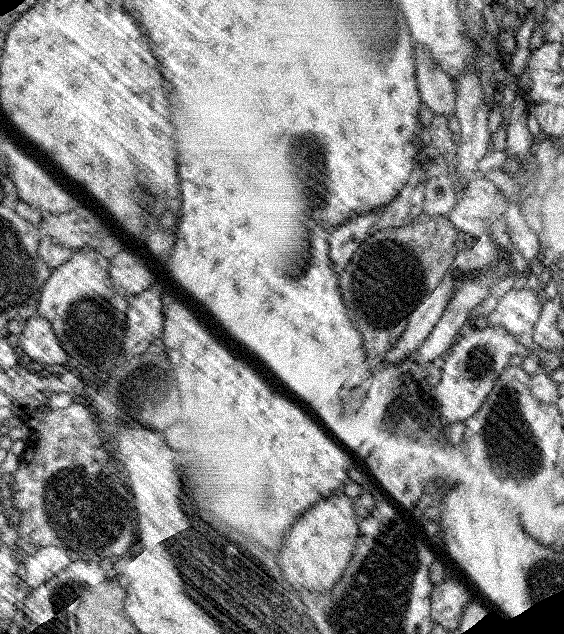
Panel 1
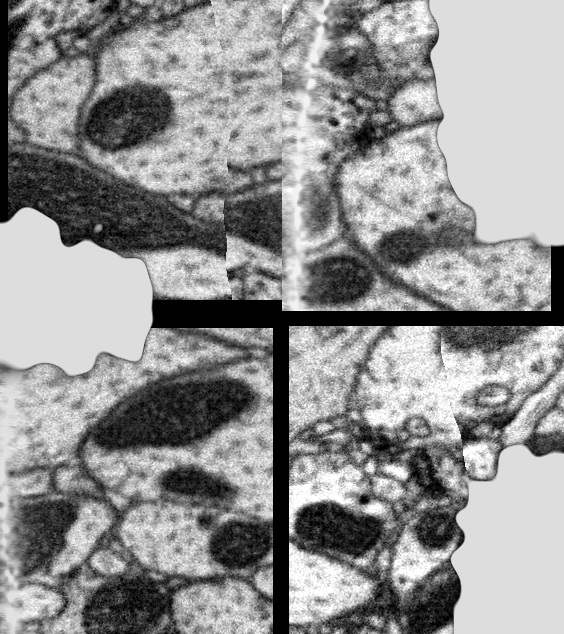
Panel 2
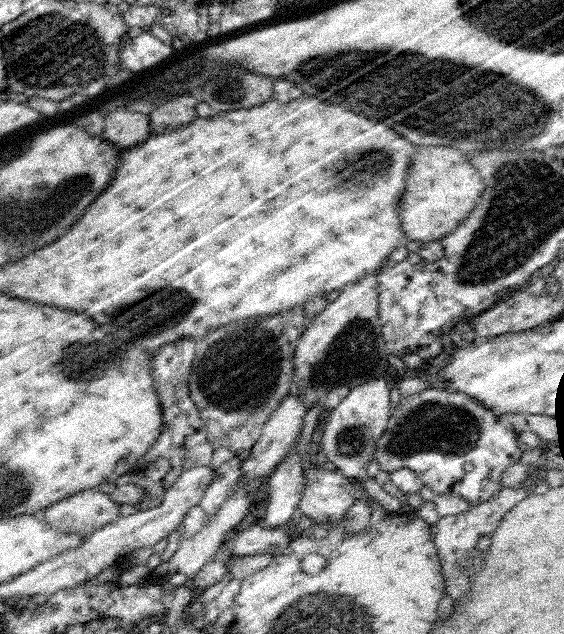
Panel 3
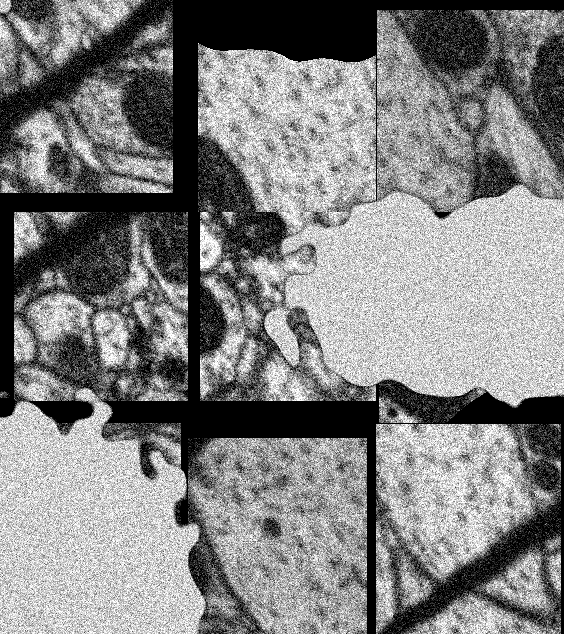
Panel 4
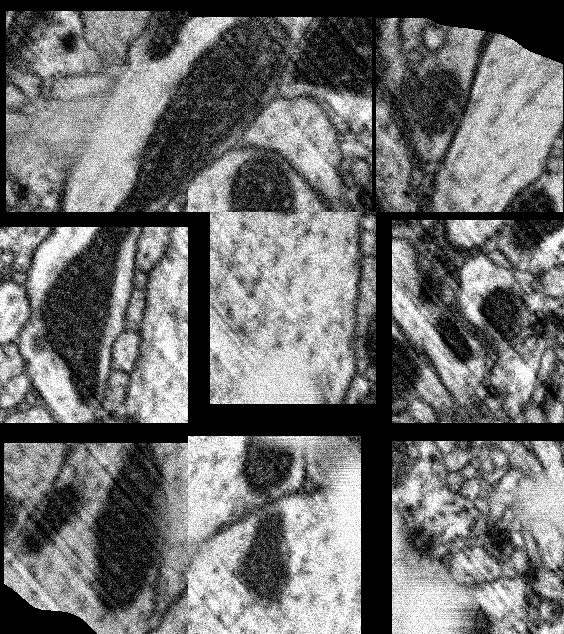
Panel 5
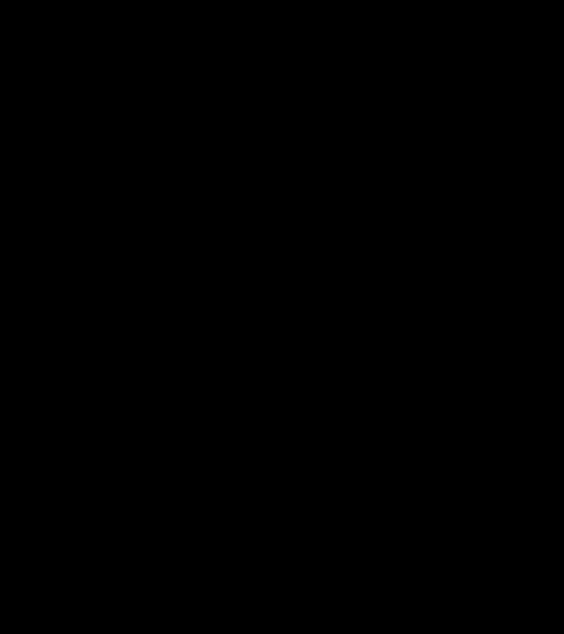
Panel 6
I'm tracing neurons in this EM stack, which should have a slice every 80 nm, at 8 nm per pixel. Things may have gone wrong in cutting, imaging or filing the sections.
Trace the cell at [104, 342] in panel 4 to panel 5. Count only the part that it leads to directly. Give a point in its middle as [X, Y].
[8, 312]

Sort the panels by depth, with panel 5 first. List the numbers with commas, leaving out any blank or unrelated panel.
5, 2, 3, 1, 4

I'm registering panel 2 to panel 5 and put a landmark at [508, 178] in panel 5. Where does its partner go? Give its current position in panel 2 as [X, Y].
[298, 562]

